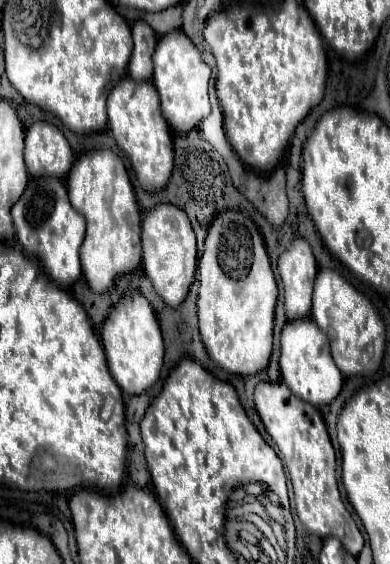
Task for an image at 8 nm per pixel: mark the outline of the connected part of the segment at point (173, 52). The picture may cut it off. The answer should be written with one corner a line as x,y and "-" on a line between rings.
182,29
170,31
160,37
158,49
154,53
152,83
160,93
162,113
172,129
186,133
194,129
210,113
208,81
210,81
210,67
204,63
202,53
194,43
190,43
190,37
186,37

